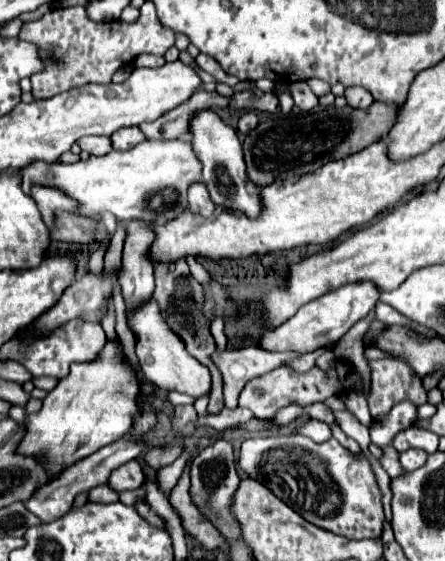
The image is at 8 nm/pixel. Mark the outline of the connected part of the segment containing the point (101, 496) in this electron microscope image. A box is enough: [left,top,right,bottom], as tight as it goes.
[88,485,118,503]

